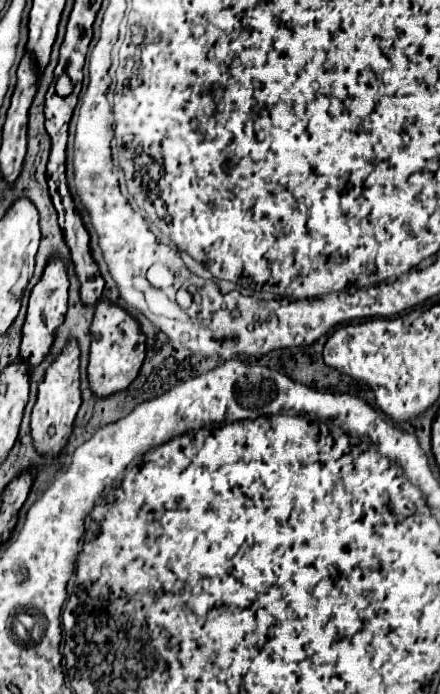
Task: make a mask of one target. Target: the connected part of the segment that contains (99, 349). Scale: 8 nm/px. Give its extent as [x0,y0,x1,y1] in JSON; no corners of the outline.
[88,298,146,398]

